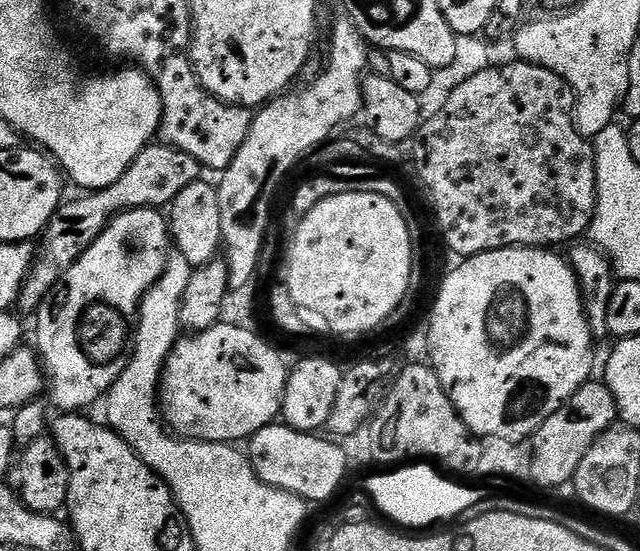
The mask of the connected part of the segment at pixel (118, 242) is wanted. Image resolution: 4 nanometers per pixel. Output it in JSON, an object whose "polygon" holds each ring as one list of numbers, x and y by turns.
{"polygon":[[129,209,126,213,118,213,116,217,112,217,109,220,108,227,102,231,99,239,95,239,95,243,91,243,91,247,87,247,87,251,83,253,81,258,61,276,61,282,59,282,56,289,37,308,35,314,35,320,37,320,37,345,35,344,35,349,43,362,44,368,47,370,47,397,49,393,49,401,57,408,57,411,61,413,76,413,88,410,85,408,88,405,95,404,97,400,98,404,108,394,109,388,117,382,119,375,123,375,123,371,129,366,129,360,133,354,133,335,137,332,137,319,141,301,144,299,146,291,163,275,170,256,171,236,169,233,169,222,166,214,161,209]]}

